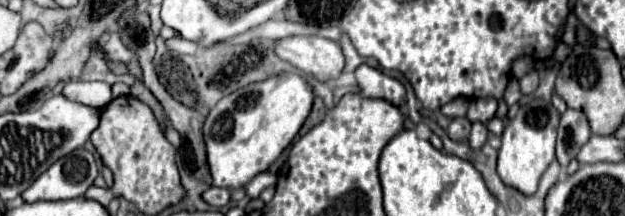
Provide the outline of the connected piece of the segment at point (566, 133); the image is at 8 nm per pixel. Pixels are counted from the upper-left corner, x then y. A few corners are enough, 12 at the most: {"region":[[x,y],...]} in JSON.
{"region":[[567,109],[557,129],[557,161],[567,167],[589,141],[583,111]]}

